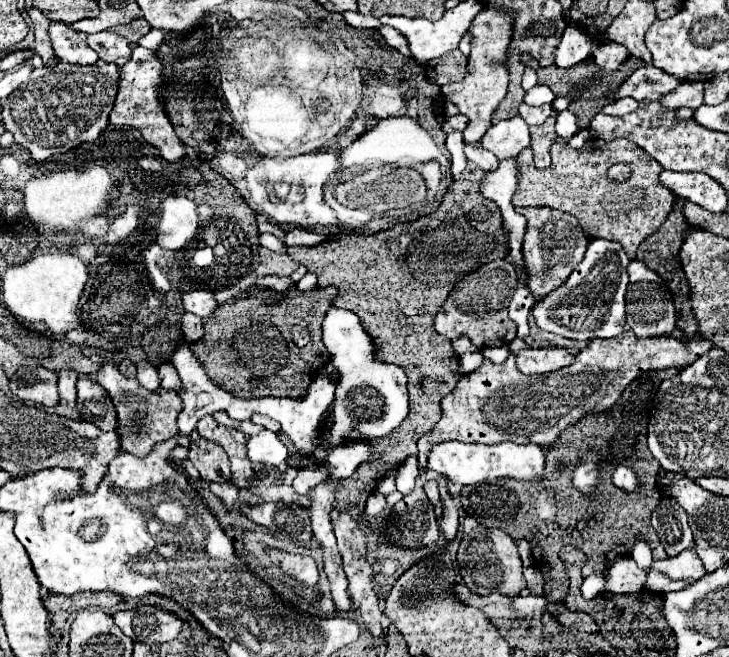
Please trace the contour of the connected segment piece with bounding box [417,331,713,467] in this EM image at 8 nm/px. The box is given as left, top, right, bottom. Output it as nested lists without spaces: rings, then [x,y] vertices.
[[[625,331],[611,339],[591,339],[585,349],[581,349],[575,361],[559,371],[545,375],[523,375],[515,367],[515,355],[509,353],[505,363],[495,365],[485,359],[479,369],[463,375],[457,387],[441,401],[441,421],[431,433],[425,433],[417,441],[417,457],[421,467],[429,449],[441,441],[461,441],[461,443],[537,443],[541,447],[553,447],[559,435],[577,423],[587,413],[603,413],[615,407],[625,387],[645,371],[661,369],[683,369],[699,359],[713,347],[705,337],[675,339],[675,337],[649,337],[639,339],[633,331]]]

